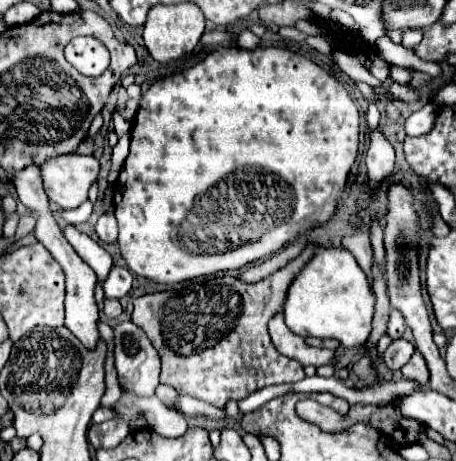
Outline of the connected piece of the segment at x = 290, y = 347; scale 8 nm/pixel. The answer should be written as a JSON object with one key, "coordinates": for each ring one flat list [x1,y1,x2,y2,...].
{"coordinates":[[277,312,271,320,269,320,269,334,271,340,275,344,275,348,293,360,299,360,303,366,323,366,333,358,333,350,327,348,315,348,305,344,305,340,301,336,295,336,283,322,283,314]]}

